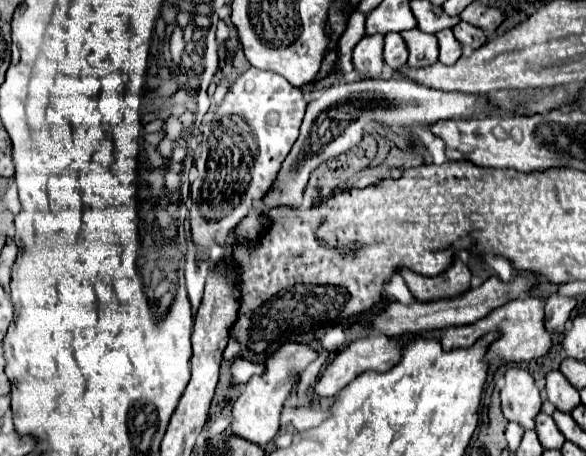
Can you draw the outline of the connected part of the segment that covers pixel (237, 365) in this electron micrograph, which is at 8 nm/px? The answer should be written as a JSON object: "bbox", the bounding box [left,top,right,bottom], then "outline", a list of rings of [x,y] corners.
{"bbox":[230,357,266,385],"outline":[[[236,357],[230,365],[230,381],[232,385],[244,385],[248,383],[254,375],[264,375],[266,363],[264,361],[250,361],[246,357]]]}

